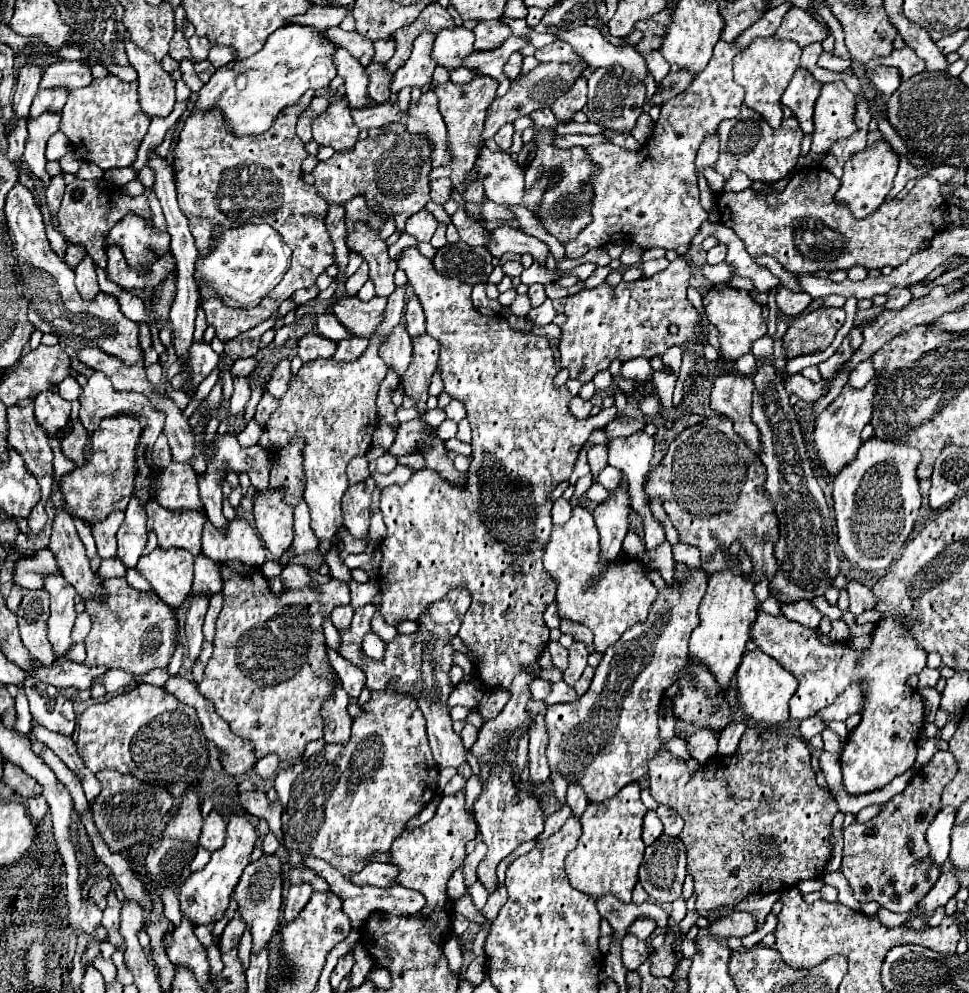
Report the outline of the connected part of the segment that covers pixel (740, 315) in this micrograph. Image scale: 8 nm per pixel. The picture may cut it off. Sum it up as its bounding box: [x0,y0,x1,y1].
[702,288,766,368]

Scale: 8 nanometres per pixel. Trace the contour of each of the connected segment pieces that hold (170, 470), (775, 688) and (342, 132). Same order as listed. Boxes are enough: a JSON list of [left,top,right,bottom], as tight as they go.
[[156,462,202,510],[736,648,798,726],[312,96,360,152]]

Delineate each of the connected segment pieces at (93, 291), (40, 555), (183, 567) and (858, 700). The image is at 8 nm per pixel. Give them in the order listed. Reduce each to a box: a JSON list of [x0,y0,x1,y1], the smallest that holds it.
[[76,256,100,300],[12,550,58,590],[136,548,194,608],[818,684,864,722]]

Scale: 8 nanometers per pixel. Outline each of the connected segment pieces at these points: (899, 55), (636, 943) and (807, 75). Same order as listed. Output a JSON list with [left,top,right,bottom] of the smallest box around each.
[[866,46,926,80],[622,934,648,970],[782,68,822,134]]

